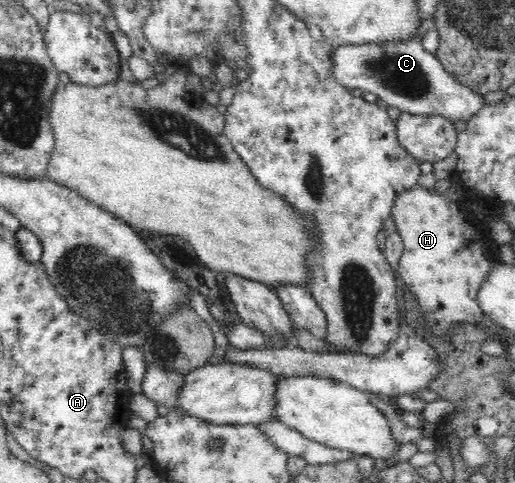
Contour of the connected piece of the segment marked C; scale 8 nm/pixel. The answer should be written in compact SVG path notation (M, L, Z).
M424 31L404 42L345 44L334 48L332 76L348 89L361 89L375 94L397 107L401 112L413 115L442 115L447 119L468 120L486 103L486 97L474 93L449 75L436 54L431 54L421 44Z

